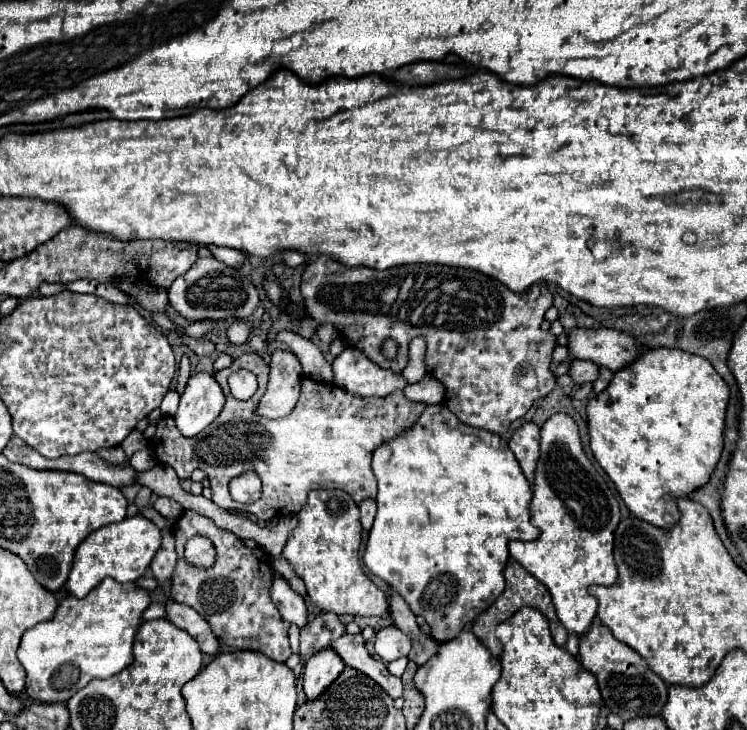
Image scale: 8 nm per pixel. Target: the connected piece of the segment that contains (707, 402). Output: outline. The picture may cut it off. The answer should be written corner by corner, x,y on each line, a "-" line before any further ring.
646,349
634,363
614,375
606,391
590,399
588,429
592,453
638,519
660,529
672,529
680,521
676,501
706,485
720,461
728,401
730,389
708,361
676,349

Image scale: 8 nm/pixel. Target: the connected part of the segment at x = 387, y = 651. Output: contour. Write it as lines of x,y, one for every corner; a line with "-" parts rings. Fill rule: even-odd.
388,625
376,633
374,643
376,653
382,657
382,661
390,663
398,657
406,657
412,649
412,641
406,633
402,633
396,625

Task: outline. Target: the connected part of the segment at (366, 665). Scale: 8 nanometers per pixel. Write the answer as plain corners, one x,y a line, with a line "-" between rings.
342,635
340,639
332,641
330,647
340,655
340,659
352,667
374,679
392,699
402,697
402,681
400,677
394,677
388,673
386,665
378,659
374,659
366,647
362,635

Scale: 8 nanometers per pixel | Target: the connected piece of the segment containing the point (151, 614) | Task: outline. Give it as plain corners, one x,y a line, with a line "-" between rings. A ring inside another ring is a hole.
152,603
152,605
144,611
144,621
148,621
148,619
162,619
162,617
166,617
166,607
164,607
164,603

